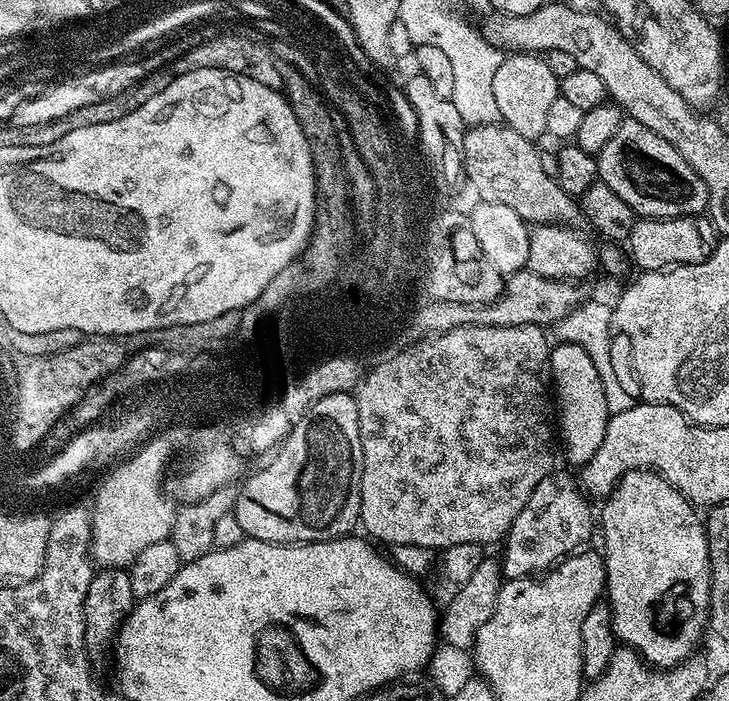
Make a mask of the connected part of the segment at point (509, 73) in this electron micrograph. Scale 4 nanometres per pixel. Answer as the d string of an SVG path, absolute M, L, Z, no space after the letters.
M517 52L503 57L494 73L494 97L499 119L509 128L518 130L522 138L536 142L546 133L546 117L554 98L560 96L560 77L546 66L543 55L531 52Z

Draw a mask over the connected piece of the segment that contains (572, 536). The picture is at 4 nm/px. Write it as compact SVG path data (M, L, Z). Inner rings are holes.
M547 476L530 494L530 502L522 506L518 518L510 526L503 541L502 576L505 581L523 580L533 574L543 574L560 563L565 556L583 549L588 535L594 532L594 512L588 509L589 497L579 483L568 476Z

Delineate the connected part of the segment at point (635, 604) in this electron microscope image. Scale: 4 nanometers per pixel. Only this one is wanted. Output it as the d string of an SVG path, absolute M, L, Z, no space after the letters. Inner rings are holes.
M639 468L638 470L630 470L625 474L619 482L616 484L616 488L609 494L608 497L603 501L604 509L598 512L598 532L604 535L604 548L602 547L602 555L604 558L604 583L606 585L606 602L612 608L612 625L614 626L614 634L616 635L617 641L625 648L631 648L633 652L637 652L640 655L640 659L644 661L645 664L657 669L657 670L667 670L670 668L675 668L678 664L683 664L685 660L689 659L693 655L692 652L700 644L700 639L703 638L704 632L706 636L706 629L708 628L708 611L710 610L710 554L708 553L708 530L705 521L702 519L698 513L697 505L693 504L692 501L686 499L682 493L677 490L674 486L670 486L670 482L666 482L666 478L662 478L660 473L651 472L648 468Z

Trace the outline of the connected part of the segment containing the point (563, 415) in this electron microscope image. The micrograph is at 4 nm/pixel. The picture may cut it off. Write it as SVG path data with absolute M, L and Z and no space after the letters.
M557 343L548 353L550 384L556 387L554 392L554 408L558 413L558 440L564 443L564 456L575 466L583 466L598 454L598 446L602 446L602 438L606 438L606 426L610 415L606 406L606 390L602 386L602 378L598 374L598 366L590 359L590 354L577 344Z

